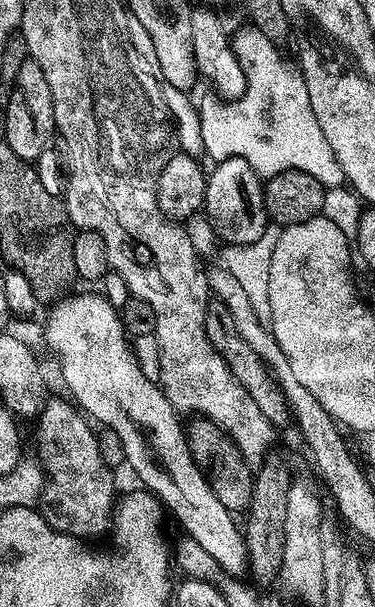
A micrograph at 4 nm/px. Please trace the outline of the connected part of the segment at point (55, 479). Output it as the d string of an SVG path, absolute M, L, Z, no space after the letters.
M47 399L36 421L37 436L42 440L39 458L47 477L39 511L56 532L78 538L101 536L108 528L110 531L115 516L114 469L103 462L103 454L99 454L94 425L68 399L65 400Z

